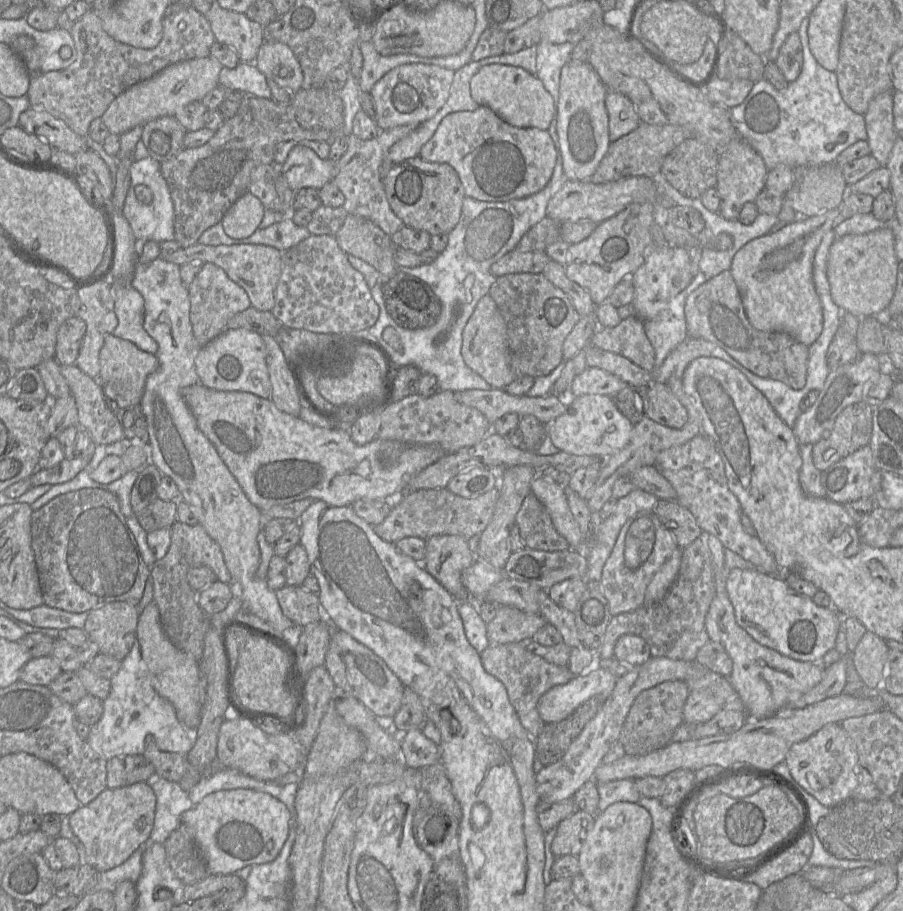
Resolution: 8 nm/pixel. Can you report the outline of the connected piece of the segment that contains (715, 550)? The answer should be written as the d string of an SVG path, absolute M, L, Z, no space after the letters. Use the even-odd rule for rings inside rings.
M702 533L711 552L715 596L705 618L709 640L720 643L733 663L728 677L744 704L744 710L751 720L769 717L811 690L822 679L825 665L822 662L802 662L784 656L778 651L759 644L735 619L732 603L726 590L727 568L721 541L712 534Z

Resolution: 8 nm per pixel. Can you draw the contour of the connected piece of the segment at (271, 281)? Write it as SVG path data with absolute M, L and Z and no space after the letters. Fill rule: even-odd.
M258 244L240 245L194 245L176 251L161 250L160 257L167 262L181 266L190 261L210 262L221 267L228 277L242 287L250 299L252 307L261 311L271 311L275 305L275 292L282 273L283 252L275 247Z

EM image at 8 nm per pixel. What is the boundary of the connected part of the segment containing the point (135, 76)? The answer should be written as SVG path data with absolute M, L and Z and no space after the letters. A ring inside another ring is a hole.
M179 1L172 2L164 10L162 38L158 45L152 49L136 48L114 40L104 31L98 12L93 10L86 12L80 19L73 22L69 32L77 51L77 59L63 70L31 73L26 95L32 108L44 110L55 118L64 121L73 132L81 137L88 136L91 121L101 117L110 103L123 91L134 84L151 78L169 65L209 56L210 47L216 41L206 17L192 5Z

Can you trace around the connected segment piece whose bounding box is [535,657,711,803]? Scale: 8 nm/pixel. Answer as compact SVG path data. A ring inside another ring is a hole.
M651 657L641 665L629 667L625 675L618 677L613 690L596 715L584 726L566 753L559 760L542 767L536 773L536 791L540 802L555 803L573 797L587 781L593 780L594 772L602 763L603 757L618 743L621 728L630 707L642 691L668 680L698 679L707 671L711 670L695 660L673 660L667 657Z

